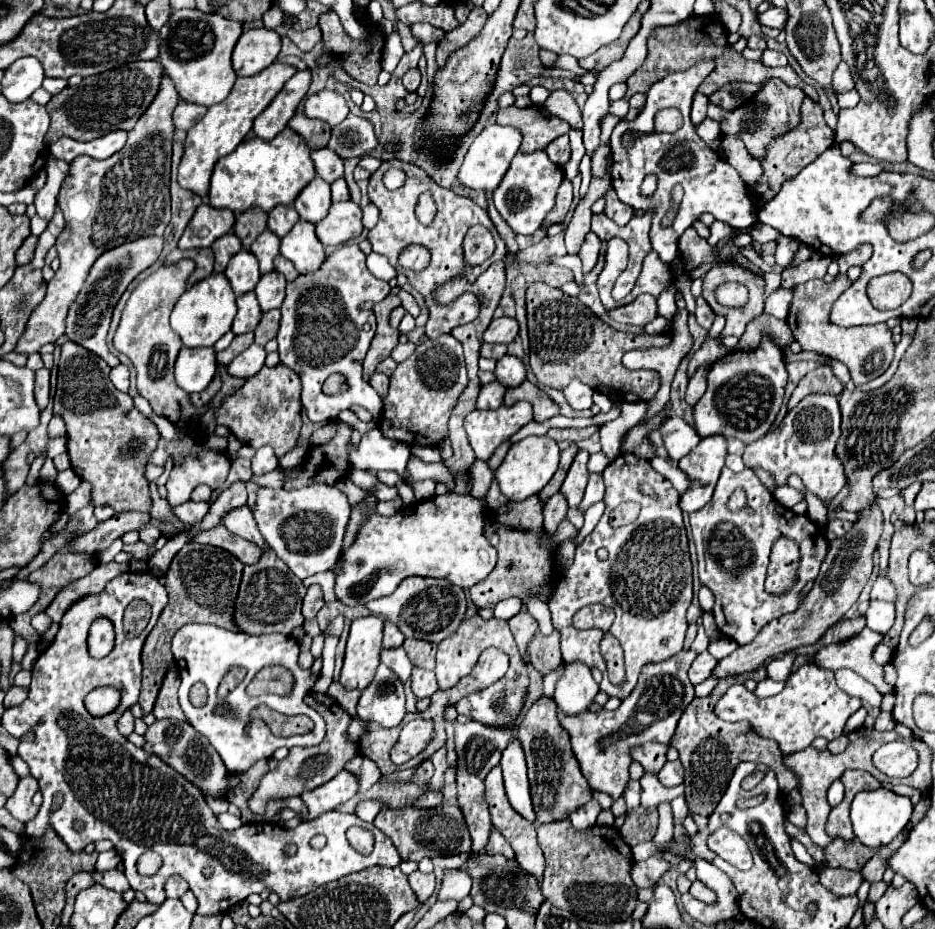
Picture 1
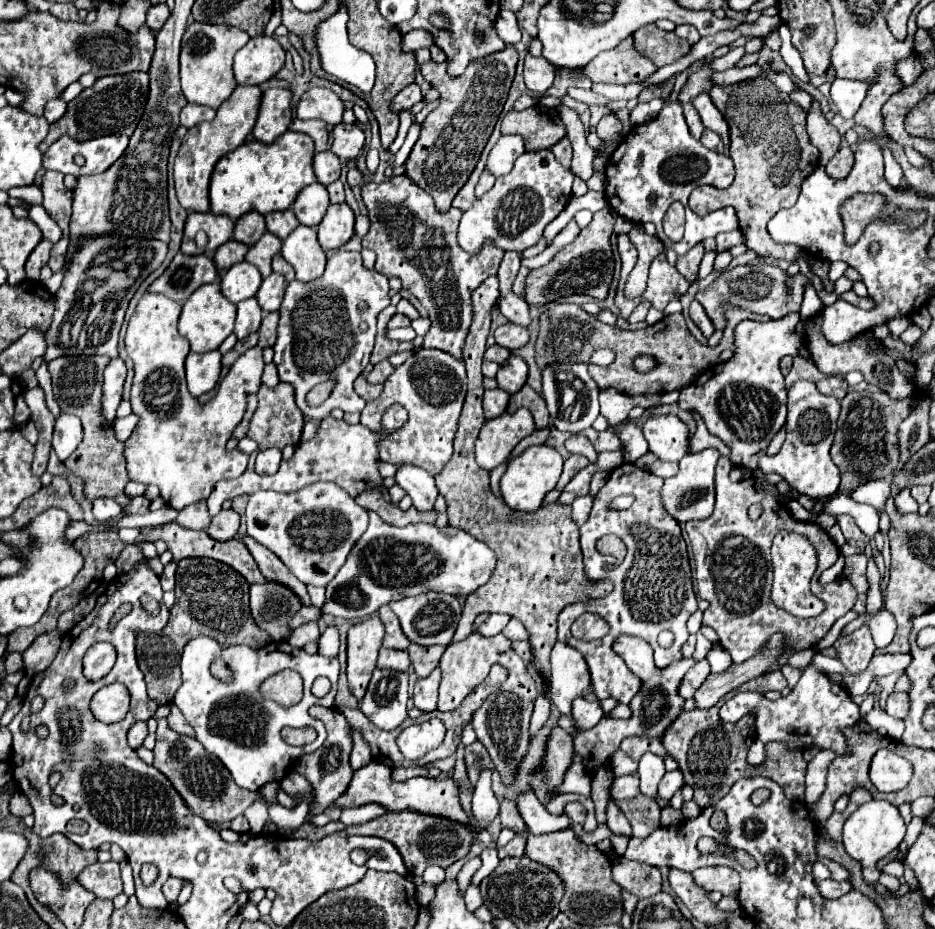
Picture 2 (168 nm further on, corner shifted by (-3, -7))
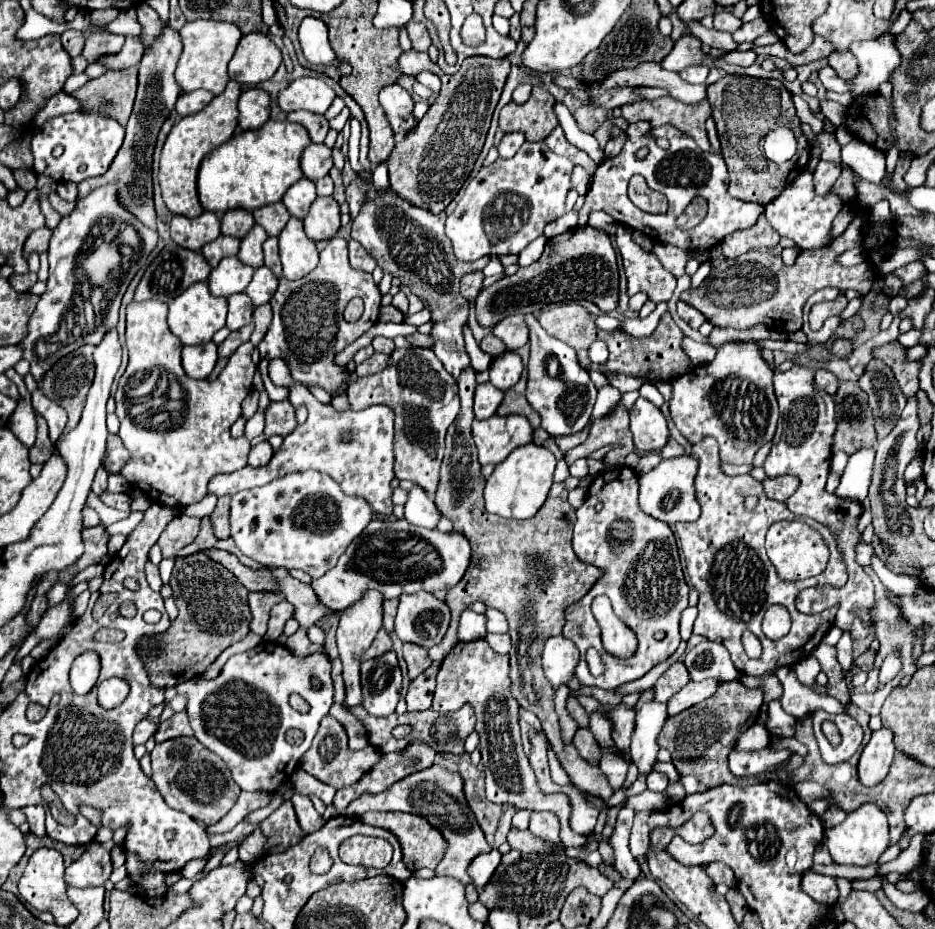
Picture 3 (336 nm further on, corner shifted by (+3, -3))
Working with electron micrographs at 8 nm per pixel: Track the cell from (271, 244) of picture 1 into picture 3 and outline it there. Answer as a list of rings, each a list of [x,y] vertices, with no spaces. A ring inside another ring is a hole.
[[[254,226],[244,238],[242,238],[242,244],[240,244],[240,252],[238,252],[238,258],[252,266],[252,268],[260,268],[264,264],[262,260],[262,244],[266,240],[266,232],[260,228],[260,226]]]

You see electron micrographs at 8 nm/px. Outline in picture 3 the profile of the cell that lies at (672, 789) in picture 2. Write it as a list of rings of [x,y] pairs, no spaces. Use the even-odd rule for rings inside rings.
[[[650,772],[646,784],[648,784],[648,790],[652,792],[664,792],[668,786],[668,776],[662,772]]]

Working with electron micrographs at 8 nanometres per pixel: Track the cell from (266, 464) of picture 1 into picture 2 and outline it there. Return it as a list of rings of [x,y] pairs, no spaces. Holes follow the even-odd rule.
[[[278,448],[260,450],[256,456],[256,474],[260,474],[260,476],[276,474],[280,468],[280,460],[282,460],[282,454]]]

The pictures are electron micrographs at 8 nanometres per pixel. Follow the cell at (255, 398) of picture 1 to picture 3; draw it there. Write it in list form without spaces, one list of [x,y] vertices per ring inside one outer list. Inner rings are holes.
[[[288,400],[282,402],[272,402],[266,410],[266,428],[264,434],[272,436],[272,434],[280,434],[280,436],[288,436],[294,428],[296,428],[296,416],[294,416],[294,406]]]

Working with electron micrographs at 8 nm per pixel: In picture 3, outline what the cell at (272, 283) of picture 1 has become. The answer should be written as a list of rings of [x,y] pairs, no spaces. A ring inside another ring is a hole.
[[[260,266],[254,272],[252,282],[246,288],[246,294],[250,296],[250,300],[254,302],[254,306],[260,306],[260,304],[266,304],[274,296],[276,286],[278,286],[278,278],[270,272],[270,268]]]

